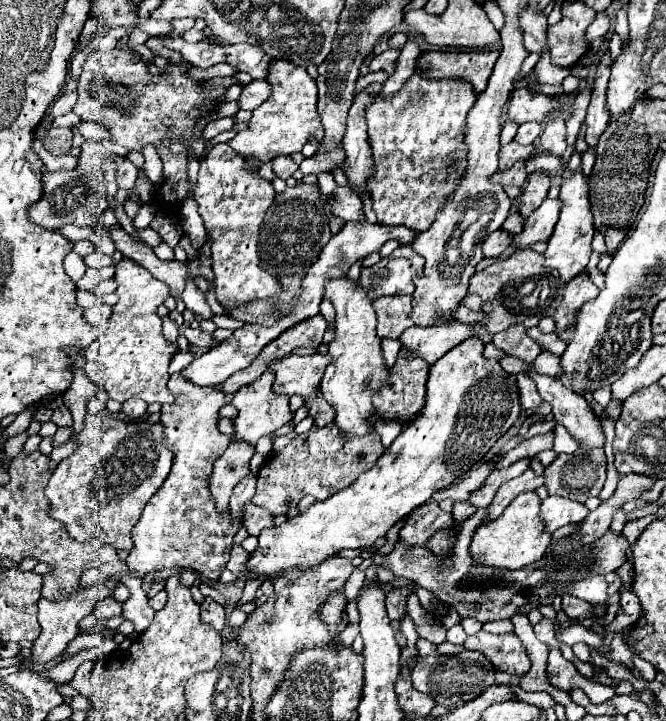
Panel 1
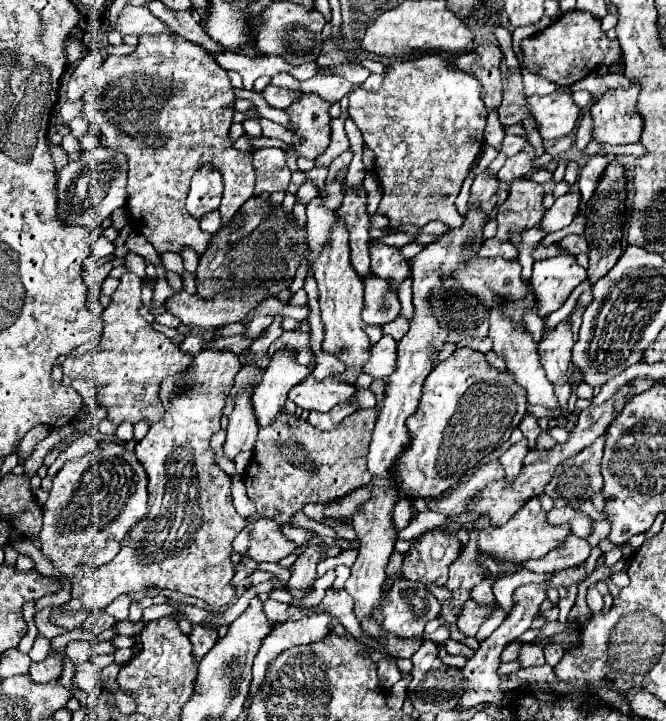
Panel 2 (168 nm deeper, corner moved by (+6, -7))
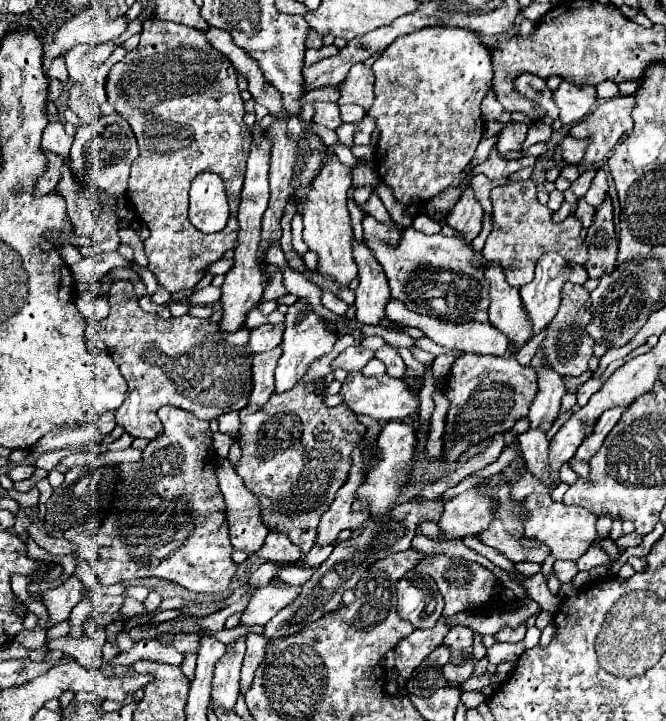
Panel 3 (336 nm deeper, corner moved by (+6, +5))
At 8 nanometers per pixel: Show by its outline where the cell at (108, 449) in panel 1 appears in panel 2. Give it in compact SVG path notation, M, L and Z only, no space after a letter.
M102 442L102 444L98 446L98 452L86 454L84 458L74 458L74 460L66 462L66 464L62 466L62 470L54 476L54 484L52 484L52 488L50 488L50 496L48 496L48 500L46 500L46 504L44 504L44 514L42 514L42 518L44 518L44 526L42 526L42 532L40 532L42 552L44 552L44 556L48 556L48 558L54 562L54 566L58 568L60 574L72 576L72 574L68 574L66 568L62 568L62 558L60 558L60 554L62 554L62 550L64 550L64 548L62 548L64 544L78 544L78 542L88 542L88 544L94 544L94 542L122 542L122 540L128 536L128 532L132 530L132 526L134 526L136 522L140 522L142 516L146 514L146 504L148 504L148 474L144 472L144 466L142 466L140 460L136 458L136 452L134 452L134 450L126 450L124 444Z

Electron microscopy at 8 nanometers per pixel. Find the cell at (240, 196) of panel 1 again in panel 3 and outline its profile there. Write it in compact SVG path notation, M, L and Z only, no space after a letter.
M212 172L196 176L189 190L188 216L201 232L210 234L222 230L229 218L229 205L223 180Z

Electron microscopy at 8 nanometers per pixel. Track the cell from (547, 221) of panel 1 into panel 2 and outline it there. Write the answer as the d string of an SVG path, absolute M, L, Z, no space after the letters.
M568 192L564 196L560 196L552 204L552 208L548 208L544 212L542 220L538 222L538 228L542 232L546 232L546 234L566 228L574 220L574 216L578 212L578 202L580 202L580 192Z

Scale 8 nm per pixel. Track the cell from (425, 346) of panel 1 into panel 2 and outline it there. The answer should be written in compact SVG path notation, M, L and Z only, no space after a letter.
M382 336L380 342L372 346L372 356L368 364L364 366L364 372L372 374L374 378L388 378L396 370L396 360L398 360L398 348L396 340L390 336Z

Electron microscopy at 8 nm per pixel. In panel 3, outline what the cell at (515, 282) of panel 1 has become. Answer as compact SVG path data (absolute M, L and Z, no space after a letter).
M412 226L406 228L398 240L398 246L384 244L376 238L366 240L374 258L384 268L390 282L392 298L402 302L408 310L436 316L442 322L468 322L476 312L482 310L482 272L484 268L474 268L472 246L464 244L460 238L450 238L442 234L426 236Z

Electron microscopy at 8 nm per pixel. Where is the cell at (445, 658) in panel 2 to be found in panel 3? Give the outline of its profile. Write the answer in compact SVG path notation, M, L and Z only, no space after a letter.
M471 655L470 657L466 656L460 666L453 666L451 663L445 665L442 669L442 675L448 683L447 686L458 685L470 678L477 663L474 660L473 655Z

